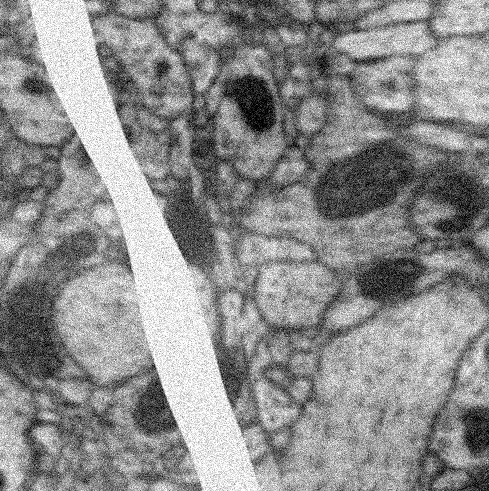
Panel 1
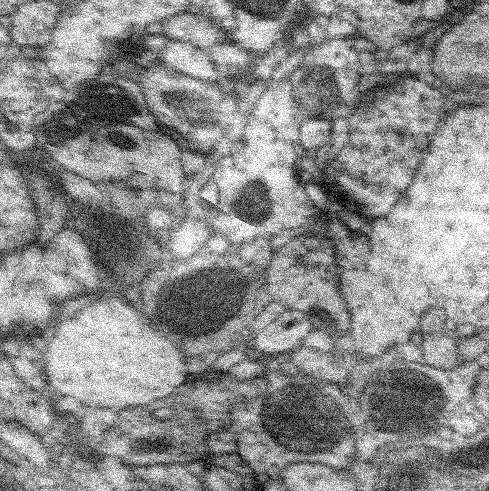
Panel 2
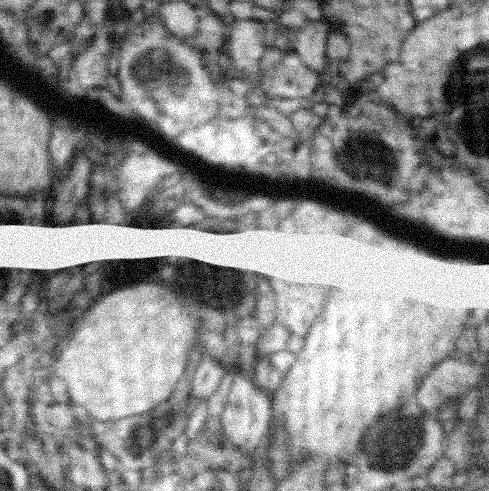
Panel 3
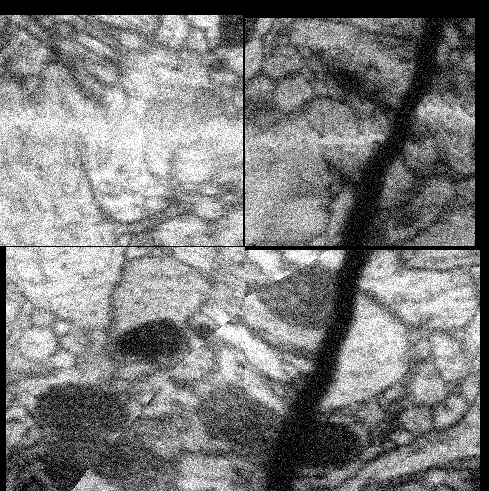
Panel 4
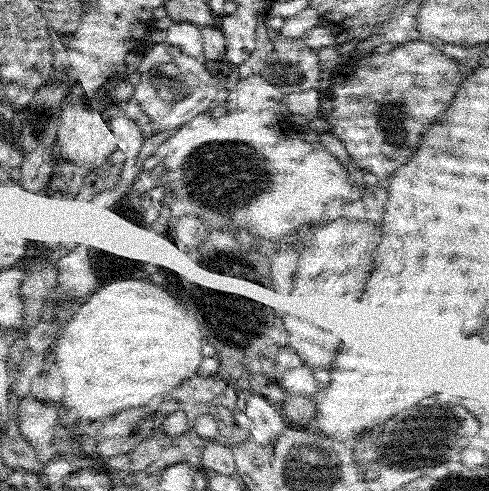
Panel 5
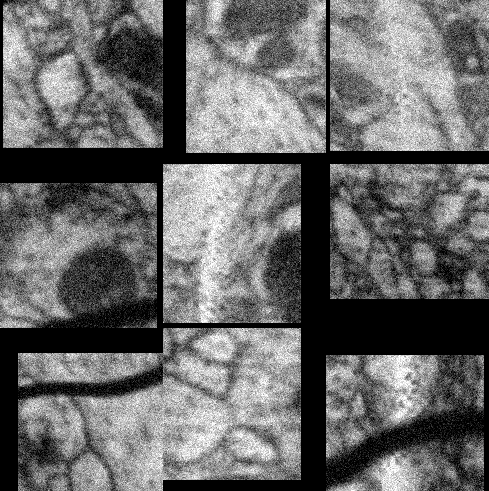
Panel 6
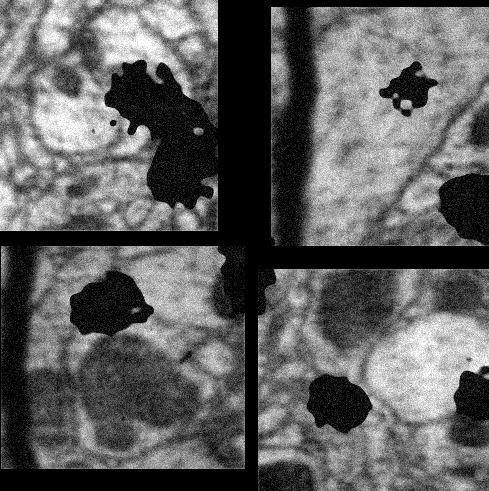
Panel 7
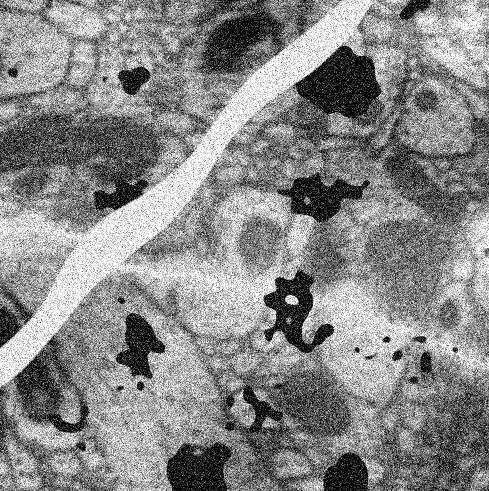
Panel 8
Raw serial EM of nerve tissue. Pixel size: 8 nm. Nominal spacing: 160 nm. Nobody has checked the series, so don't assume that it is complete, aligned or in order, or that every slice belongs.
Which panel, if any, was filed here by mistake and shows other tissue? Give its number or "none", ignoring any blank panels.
none

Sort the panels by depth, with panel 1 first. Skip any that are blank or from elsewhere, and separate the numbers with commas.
1, 8, 7, 6, 3, 5, 2, 4

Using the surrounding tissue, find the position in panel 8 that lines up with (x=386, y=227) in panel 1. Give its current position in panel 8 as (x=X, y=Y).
(x=75, y=184)

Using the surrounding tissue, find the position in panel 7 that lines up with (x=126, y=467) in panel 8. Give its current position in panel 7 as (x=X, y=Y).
(x=372, y=222)

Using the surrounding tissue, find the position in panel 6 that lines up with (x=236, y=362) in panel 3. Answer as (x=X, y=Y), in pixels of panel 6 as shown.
(x=79, y=33)

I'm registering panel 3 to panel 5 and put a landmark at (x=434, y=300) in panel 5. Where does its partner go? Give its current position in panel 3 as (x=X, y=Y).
(x=388, y=328)

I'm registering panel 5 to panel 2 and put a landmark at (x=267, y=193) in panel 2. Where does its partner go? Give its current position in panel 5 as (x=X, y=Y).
(x=246, y=151)

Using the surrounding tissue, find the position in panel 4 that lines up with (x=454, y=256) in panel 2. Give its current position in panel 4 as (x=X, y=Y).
(x=48, y=259)

